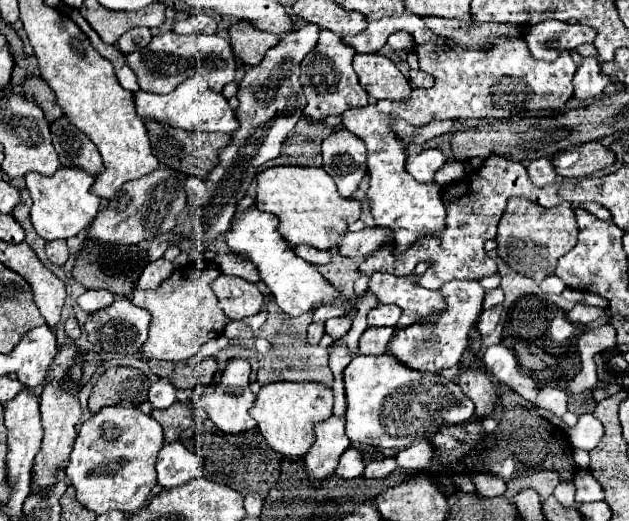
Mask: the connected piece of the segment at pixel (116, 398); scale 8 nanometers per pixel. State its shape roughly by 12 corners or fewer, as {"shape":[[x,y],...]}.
{"shape":[[133,367],[107,369],[91,389],[89,411],[139,407],[149,381]]}

